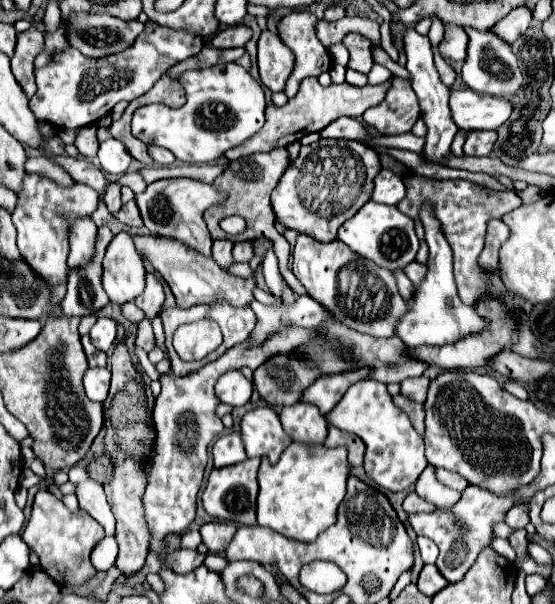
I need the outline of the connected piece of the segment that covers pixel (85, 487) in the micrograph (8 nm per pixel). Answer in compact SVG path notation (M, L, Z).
M74 465L68 472L69 482L76 485L76 495L78 495L78 501L80 501L80 507L82 509L88 509L88 513L92 513L92 517L104 527L106 535L112 535L116 533L116 527L114 527L114 515L110 511L110 505L106 501L106 495L104 495L104 489L100 483L92 481L86 473L84 467L80 465Z

